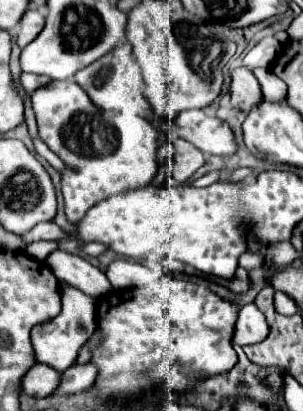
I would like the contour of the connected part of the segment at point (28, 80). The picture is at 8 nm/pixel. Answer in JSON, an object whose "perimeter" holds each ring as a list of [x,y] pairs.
{"perimeter":[[[23,72],[21,78],[19,78],[19,82],[21,82],[21,86],[31,94],[31,92],[35,92],[37,88],[47,86],[51,80],[49,80],[47,76],[39,76],[39,74],[27,74],[27,72]]]}

